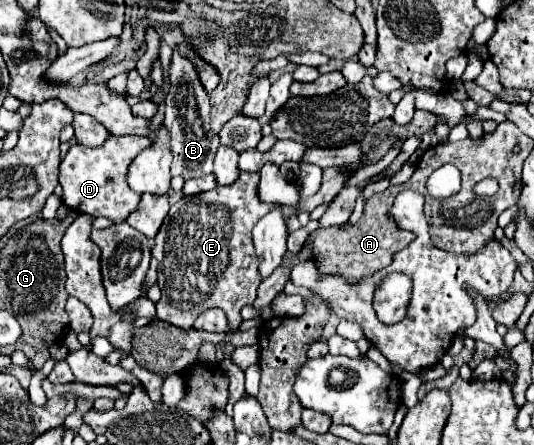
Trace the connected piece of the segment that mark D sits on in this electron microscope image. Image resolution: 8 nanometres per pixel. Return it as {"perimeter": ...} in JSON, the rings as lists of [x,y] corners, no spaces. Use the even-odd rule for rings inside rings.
{"perimeter":[[[108,137],[100,149],[88,149],[84,145],[72,145],[60,163],[60,185],[62,185],[62,203],[78,213],[88,213],[92,217],[106,217],[112,223],[122,223],[140,203],[140,193],[132,191],[126,175],[130,163],[144,149],[152,147],[148,137]]]}

